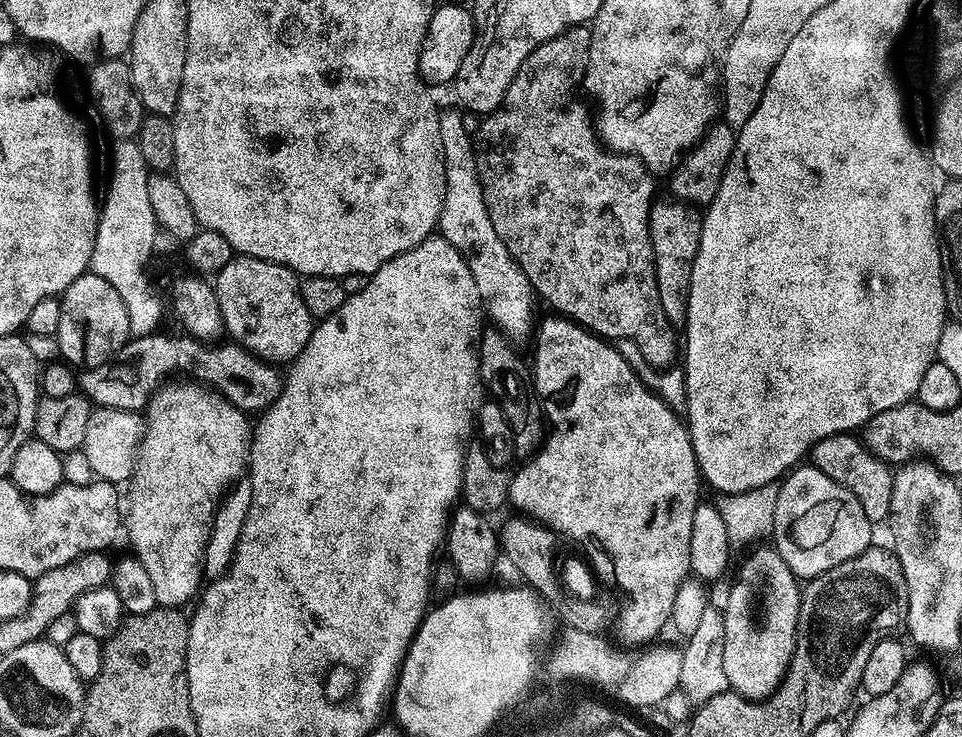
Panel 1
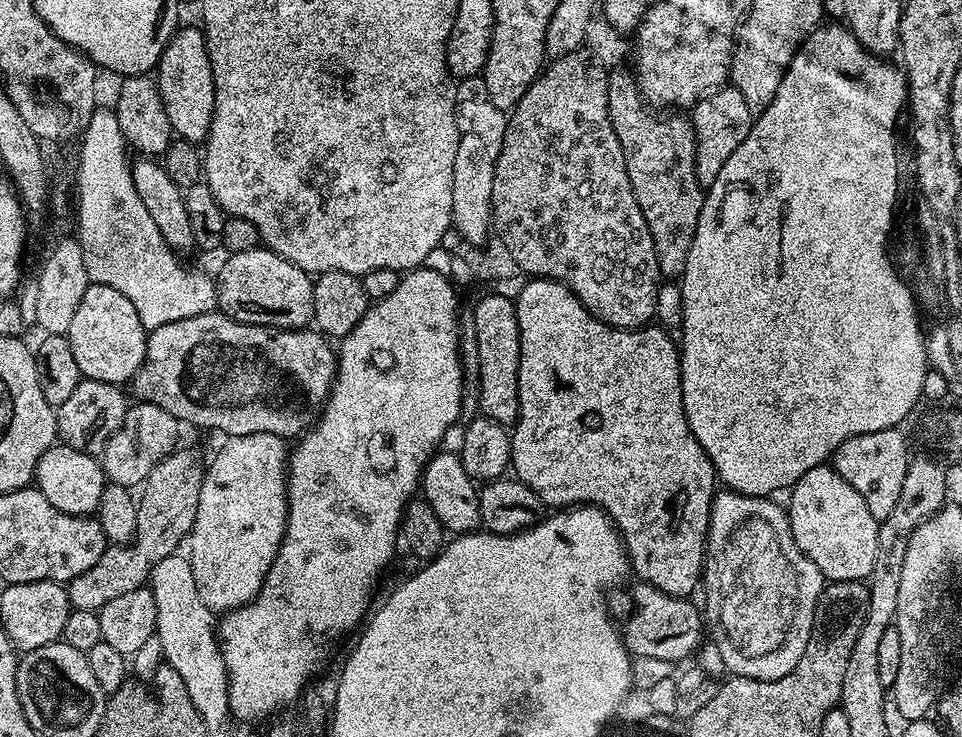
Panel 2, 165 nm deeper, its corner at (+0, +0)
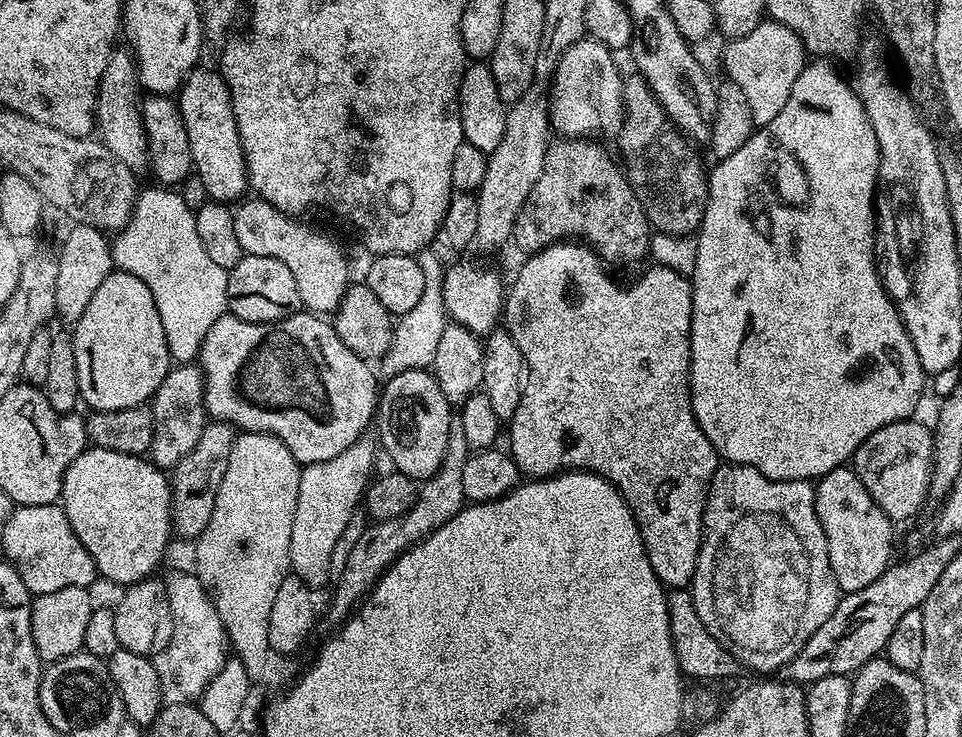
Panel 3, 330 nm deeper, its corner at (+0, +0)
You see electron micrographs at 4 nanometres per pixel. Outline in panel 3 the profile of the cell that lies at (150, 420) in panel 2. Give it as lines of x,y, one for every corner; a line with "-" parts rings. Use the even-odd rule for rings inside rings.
195,363
181,364
168,369
162,386
158,386
150,401
154,438
150,449
150,459
158,468
171,470
176,467
202,438
206,423
204,411
204,374

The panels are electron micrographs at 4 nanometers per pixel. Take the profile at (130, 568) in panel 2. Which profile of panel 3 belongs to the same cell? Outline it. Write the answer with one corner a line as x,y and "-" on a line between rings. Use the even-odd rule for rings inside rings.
219,422
205,423
202,438
198,438
198,446
182,458
176,467
171,469
172,485
172,526
177,537
192,536
199,538
210,522
210,514
214,514
214,502
218,486
222,486
222,474
226,474
226,466
230,462
230,450
234,446
237,433
232,425

